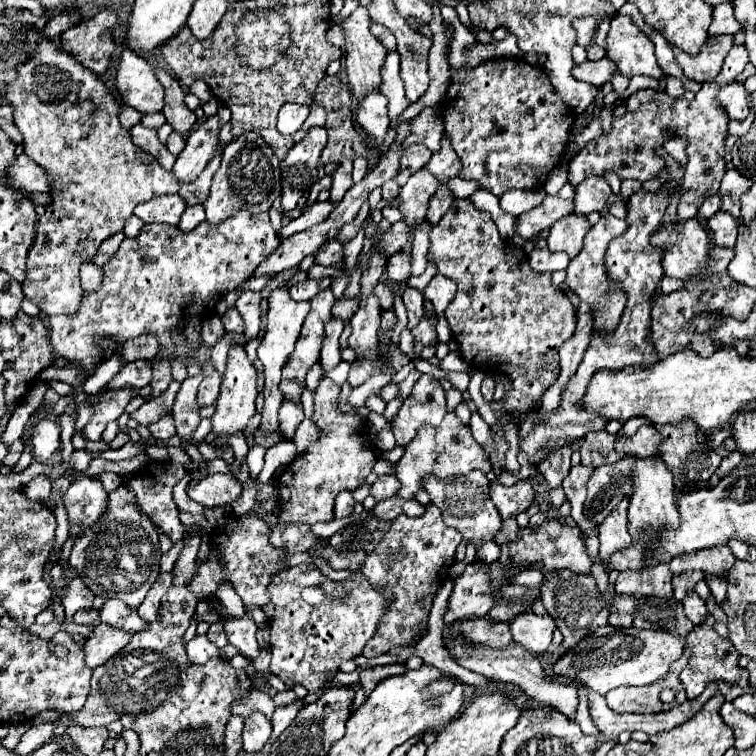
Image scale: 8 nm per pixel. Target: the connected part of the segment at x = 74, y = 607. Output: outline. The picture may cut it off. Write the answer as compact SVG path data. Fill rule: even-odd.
M71 578L67 580L65 586L65 594L63 594L63 606L65 606L65 618L67 622L73 618L73 614L81 608L91 608L91 600L93 600L93 592L85 586L85 582L81 578Z

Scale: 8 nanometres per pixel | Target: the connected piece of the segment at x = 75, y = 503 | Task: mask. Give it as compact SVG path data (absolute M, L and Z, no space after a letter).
M79 476L71 482L63 502L69 514L71 534L79 538L85 528L93 526L95 520L99 520L99 514L107 508L107 490L97 478Z

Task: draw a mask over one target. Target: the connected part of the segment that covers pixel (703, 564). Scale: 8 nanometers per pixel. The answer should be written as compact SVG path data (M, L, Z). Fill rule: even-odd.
M727 544L723 546L711 546L705 550L697 550L691 554L681 554L671 560L673 574L681 574L687 570L703 570L705 574L717 574L727 572L735 562L735 556L731 554L731 548Z

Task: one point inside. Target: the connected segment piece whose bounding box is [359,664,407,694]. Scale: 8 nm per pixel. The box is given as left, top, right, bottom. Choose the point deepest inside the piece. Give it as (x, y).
(370, 677)

